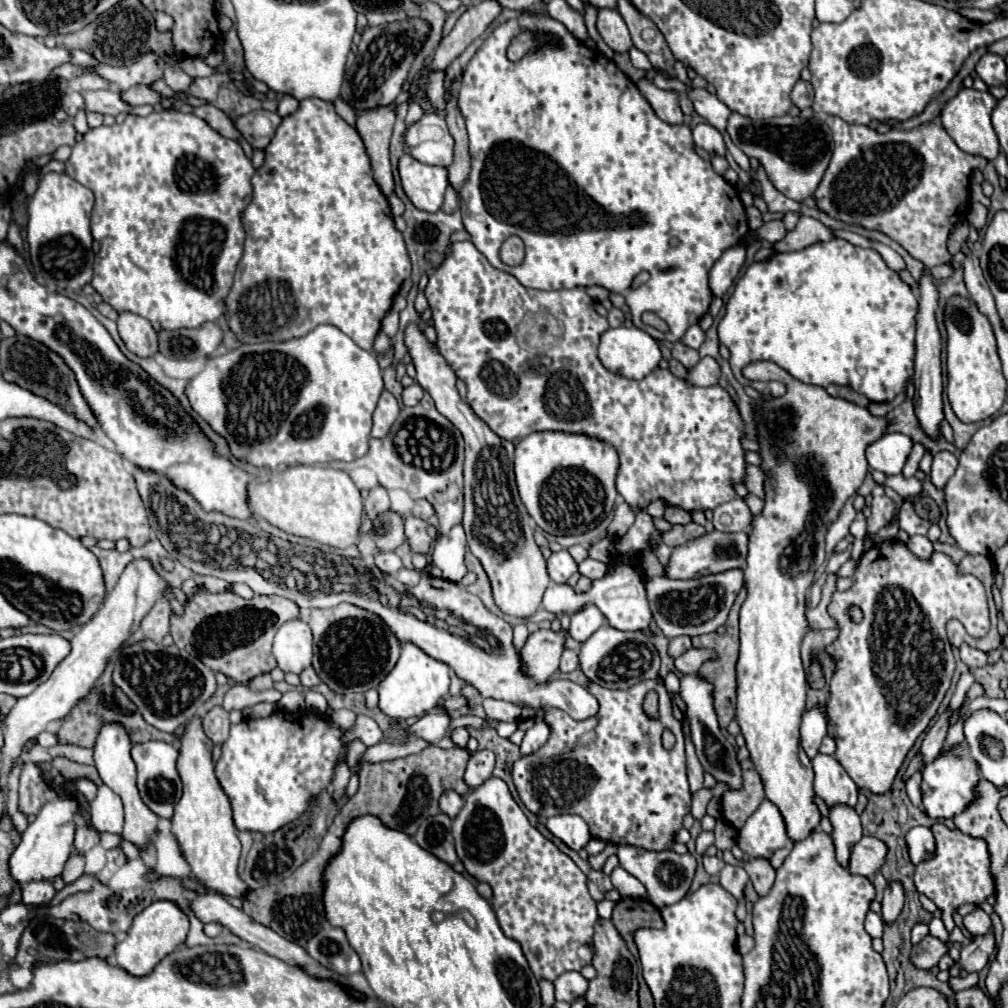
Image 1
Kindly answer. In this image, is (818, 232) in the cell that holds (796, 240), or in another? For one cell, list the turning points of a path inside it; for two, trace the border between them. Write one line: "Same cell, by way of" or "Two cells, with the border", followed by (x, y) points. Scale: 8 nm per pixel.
Same cell, by way of (807, 230)

